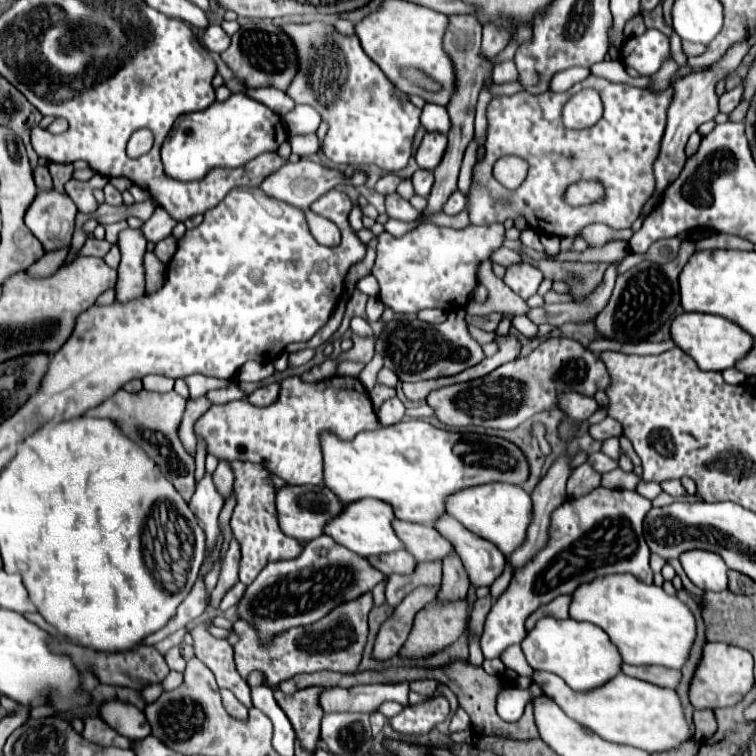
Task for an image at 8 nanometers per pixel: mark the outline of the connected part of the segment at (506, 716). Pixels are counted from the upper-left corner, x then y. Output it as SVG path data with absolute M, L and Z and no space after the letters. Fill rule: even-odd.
M530 684L530 690L522 690L522 688L504 688L500 694L498 694L498 716L506 722L516 722L520 720L520 716L524 714L524 706L526 702L530 702L534 696L540 696L542 690L538 684Z

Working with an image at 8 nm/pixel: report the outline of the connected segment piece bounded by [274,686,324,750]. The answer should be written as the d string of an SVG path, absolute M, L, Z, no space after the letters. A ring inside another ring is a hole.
M322 686L302 688L290 696L282 696L280 690L274 690L276 702L282 706L284 714L294 726L294 732L302 748L306 750L314 750L320 736L320 718L322 718L320 694L322 692L324 692Z

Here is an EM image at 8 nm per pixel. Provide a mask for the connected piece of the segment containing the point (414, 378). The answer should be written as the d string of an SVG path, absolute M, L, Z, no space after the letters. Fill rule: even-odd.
M458 310L452 312L446 322L438 326L422 322L422 328L420 322L410 320L406 316L406 334L404 334L404 316L394 318L386 322L382 332L378 334L376 354L384 358L384 366L394 370L402 382L420 382L420 380L460 374L466 368L476 366L484 358L480 344L468 334L464 314L466 314L464 310Z

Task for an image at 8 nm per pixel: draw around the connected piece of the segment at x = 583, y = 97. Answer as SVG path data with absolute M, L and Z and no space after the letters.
M583 89L566 102L562 108L562 122L566 128L584 130L602 118L604 106L600 95L593 89Z

